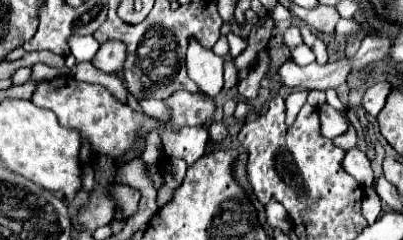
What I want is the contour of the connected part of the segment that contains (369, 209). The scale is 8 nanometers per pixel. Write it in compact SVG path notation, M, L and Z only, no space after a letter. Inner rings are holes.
M365 189L365 199L363 199L361 213L363 213L363 217L365 217L369 223L373 223L373 221L379 217L379 213L381 213L381 199L379 199L379 195L375 193L375 189Z

